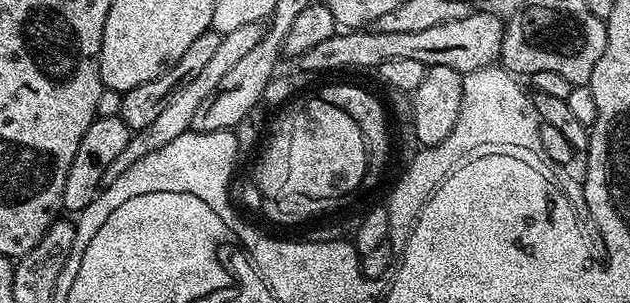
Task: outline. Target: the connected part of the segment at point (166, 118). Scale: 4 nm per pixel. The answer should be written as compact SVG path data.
M251 22L248 26L238 26L236 30L224 33L218 48L215 49L215 55L204 64L203 71L195 74L195 78L191 78L191 82L184 84L169 99L167 106L163 106L163 111L155 118L155 122L151 122L149 128L144 128L130 135L127 146L123 146L123 154L119 154L119 158L115 158L115 162L111 162L111 166L107 166L105 180L111 181L119 178L119 174L123 174L123 170L135 166L135 162L139 162L139 158L147 158L147 154L153 154L160 147L167 146L167 142L179 138L179 134L190 131L195 118L195 110L199 110L199 105L205 99L211 98L211 94L215 90L215 86L219 86L223 74L229 73L246 54L255 50L255 46L259 46L264 34L265 28L255 22Z

